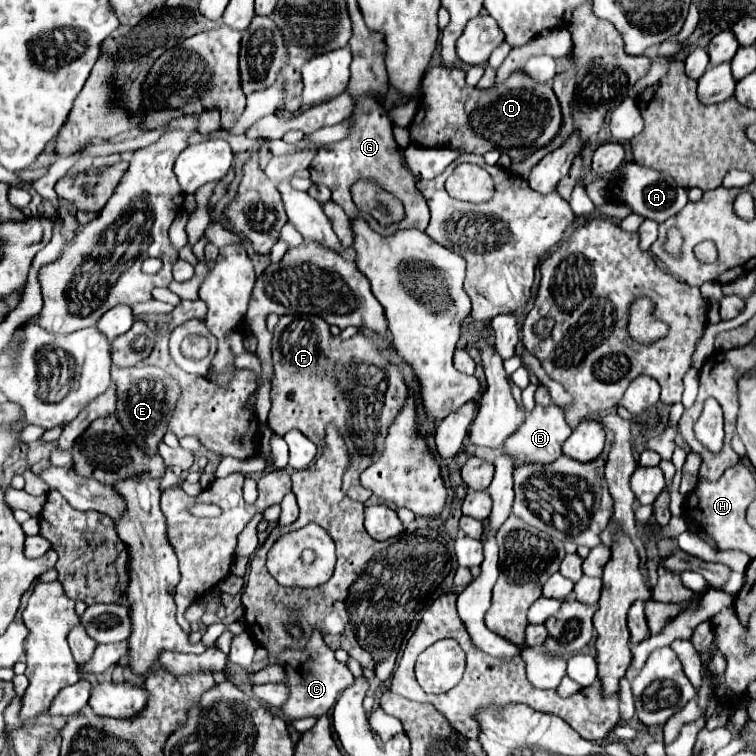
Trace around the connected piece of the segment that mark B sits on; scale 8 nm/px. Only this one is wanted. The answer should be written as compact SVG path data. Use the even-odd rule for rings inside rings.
M536 404L536 408L526 416L524 424L506 440L504 452L514 456L514 464L534 462L534 464L550 464L562 456L562 444L570 436L572 428L564 420L564 412L556 404Z

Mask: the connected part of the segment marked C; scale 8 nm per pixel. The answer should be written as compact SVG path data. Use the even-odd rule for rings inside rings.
M314 632L310 636L310 642L308 642L306 650L284 650L278 656L270 656L270 662L280 664L288 674L290 698L282 706L288 720L298 720L298 718L306 718L306 716L316 716L318 718L318 716L326 714L328 710L334 708L334 704L338 702L338 696L348 686L354 684L352 672L334 658L334 652L330 652L326 648L326 644L322 644L320 632Z

